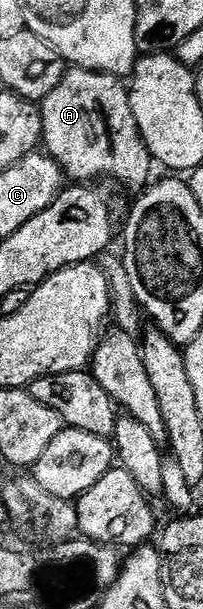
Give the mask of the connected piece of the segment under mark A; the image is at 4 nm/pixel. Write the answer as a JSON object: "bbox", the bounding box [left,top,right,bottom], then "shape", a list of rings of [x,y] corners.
{"bbox":[40,68,152,191],"shape":[[[71,68],[64,75],[64,79],[60,79],[56,91],[52,91],[52,95],[41,101],[40,108],[42,110],[41,144],[48,156],[62,168],[63,174],[71,182],[94,183],[97,182],[97,177],[111,177],[126,189],[142,191],[147,188],[151,180],[152,158],[140,135],[140,127],[136,127],[136,115],[132,115],[130,90],[119,78],[112,76],[111,73]]]}

